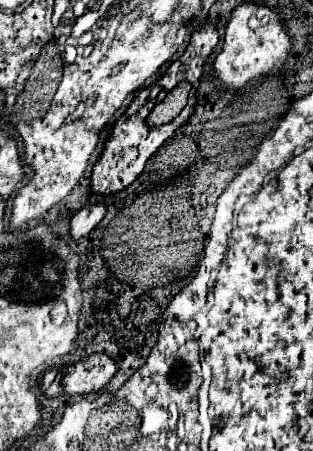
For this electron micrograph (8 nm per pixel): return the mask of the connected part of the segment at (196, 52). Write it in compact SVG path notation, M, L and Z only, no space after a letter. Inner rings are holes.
M205 25L205 27L197 29L191 35L191 41L189 41L185 53L177 61L173 61L167 69L167 73L161 77L161 81L159 81L161 87L165 91L169 91L175 85L179 85L181 81L197 83L203 73L203 63L211 55L217 41L219 41L219 35L213 25Z

